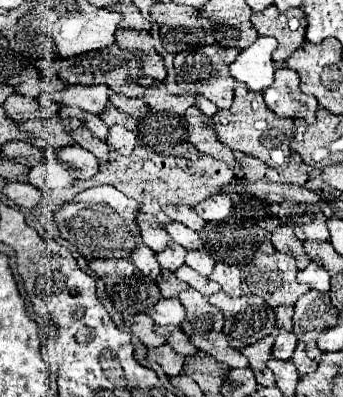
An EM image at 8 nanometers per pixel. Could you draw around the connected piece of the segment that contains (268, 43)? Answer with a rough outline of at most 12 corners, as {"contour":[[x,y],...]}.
{"contour":[[259,37],[231,63],[249,91],[273,83],[277,41]]}

